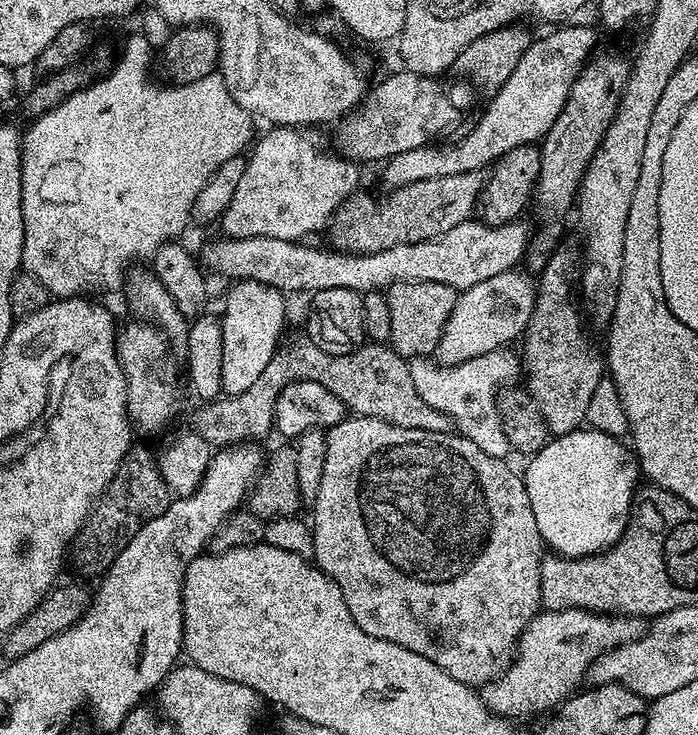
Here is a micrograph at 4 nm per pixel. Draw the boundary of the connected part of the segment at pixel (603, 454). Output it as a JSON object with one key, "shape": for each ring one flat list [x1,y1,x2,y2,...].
{"shape":[[581,426,575,432,549,439,527,464,528,469,523,469,522,475,530,498,530,510,534,510,534,522,538,522,541,540,555,555,569,558,593,556,619,542,628,528,628,517,632,515,638,491,636,479,642,476,633,449,623,439,599,432,597,428]]}

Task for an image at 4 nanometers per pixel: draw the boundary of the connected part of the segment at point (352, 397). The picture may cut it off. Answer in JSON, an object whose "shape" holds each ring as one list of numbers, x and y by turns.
{"shape":[[303,331,296,332,292,337,281,339,280,347,276,349,274,358,266,365,266,370,262,370,257,380,246,390,237,396,227,398,217,398,211,402,204,402,199,405,200,409,192,416,191,431,195,435,203,438,210,446,239,446,249,442,260,442,264,435,273,431,276,419,274,410,278,402,278,396,290,382,312,381,321,383,341,402,345,409,355,415,364,417,376,417,380,421,390,422,394,426,402,426,403,429,422,429,431,432,444,433,453,429,453,422,448,415,434,410,432,406,427,406,426,402,418,395,418,390,414,387,414,380,410,377,409,363,405,357,397,354,389,345,385,343,366,342,350,354,330,355,322,350,320,346,315,346,313,340]]}

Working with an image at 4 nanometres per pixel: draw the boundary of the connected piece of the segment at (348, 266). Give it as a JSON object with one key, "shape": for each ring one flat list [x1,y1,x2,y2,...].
{"shape":[[469,218,464,221,463,224,454,226,454,230,446,230,446,234,436,237,435,240,423,240,422,242,414,242,413,244,399,244,398,246,390,246,384,248,380,252,370,252,367,254,357,254,347,250,331,250,327,252,324,248,307,248,307,243,292,241,278,238,246,238,246,239,234,239,232,237,219,238,220,240,214,240,206,243,198,251,198,264,200,268,209,275,216,274,218,276,228,276,230,280,252,280,258,281,260,284,269,285,272,288,276,288,285,294,291,294,291,292,305,292,305,294,311,294,313,292,321,292,322,290,338,290,339,288,345,288,346,290,354,290,361,294,366,292,379,292,381,290,387,290,392,287,393,284,401,284,402,282,442,282,442,286,450,286,457,290,463,290,470,286,478,286,478,282,486,282,486,278,494,278,494,274,502,274,503,272,513,271,517,267,516,264,525,259,528,251,528,242,530,239,530,228,521,222,513,222,510,224,503,224,502,226,490,226,485,224,476,218]]}

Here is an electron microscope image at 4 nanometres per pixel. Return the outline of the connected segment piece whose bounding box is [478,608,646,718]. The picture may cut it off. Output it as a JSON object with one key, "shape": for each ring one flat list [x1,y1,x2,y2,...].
{"shape":[[567,608,561,612,541,610,522,630,512,663,492,683,483,685,479,689,478,695,494,715,505,718,530,716,534,712,542,712,546,708,548,708,547,710,555,709,585,683,588,667,601,654,609,652,612,648,617,648,619,644,637,640,639,636,644,635,645,631,645,621,635,616,587,612,581,608]]}

